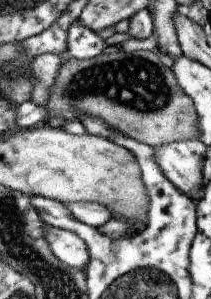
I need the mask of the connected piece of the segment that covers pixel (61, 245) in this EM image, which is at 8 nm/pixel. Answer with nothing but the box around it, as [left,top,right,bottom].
[45,224,89,270]

